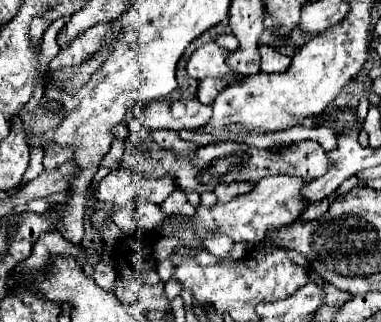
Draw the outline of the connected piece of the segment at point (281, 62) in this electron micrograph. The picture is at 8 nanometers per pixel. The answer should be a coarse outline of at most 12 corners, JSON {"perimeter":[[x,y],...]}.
{"perimeter":[[259,45],[261,71],[281,73],[292,58],[281,55],[275,47]]}

